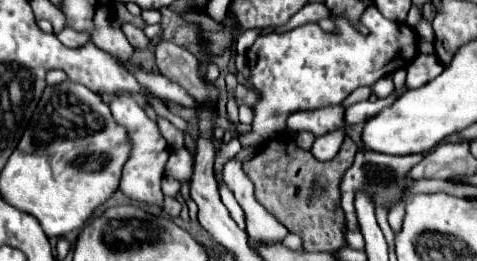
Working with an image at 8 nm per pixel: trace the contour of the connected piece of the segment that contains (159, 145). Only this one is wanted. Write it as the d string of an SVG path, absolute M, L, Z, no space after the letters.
M112 96L110 98L110 110L112 116L116 116L116 122L122 124L128 130L128 138L132 142L132 154L124 166L124 176L120 180L120 190L138 202L148 202L148 204L162 204L164 194L160 190L160 182L164 176L164 164L170 154L168 142L162 138L158 126L146 116L144 108L138 106L134 96Z

